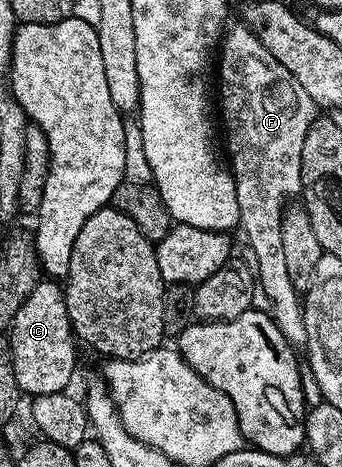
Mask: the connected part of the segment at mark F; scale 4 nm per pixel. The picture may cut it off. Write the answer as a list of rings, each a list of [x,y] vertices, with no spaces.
[[[244,23],[230,28],[224,34],[219,46],[219,77],[221,73],[221,109],[219,105],[219,121],[225,124],[223,141],[229,144],[227,165],[235,179],[235,195],[239,199],[240,232],[245,232],[245,241],[257,260],[255,277],[259,282],[259,289],[265,292],[269,300],[267,312],[273,322],[279,327],[290,345],[304,346],[307,339],[307,327],[303,312],[303,301],[298,292],[293,289],[291,279],[288,278],[286,260],[283,259],[282,228],[283,217],[287,208],[288,197],[302,192],[301,188],[301,160],[303,159],[303,139],[307,139],[307,131],[315,120],[315,106],[311,95],[299,87],[297,80],[263,47],[263,43],[252,29]]]

